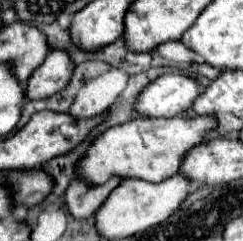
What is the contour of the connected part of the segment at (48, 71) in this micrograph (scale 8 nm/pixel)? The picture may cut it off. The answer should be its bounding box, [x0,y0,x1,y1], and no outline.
[26,50,72,100]

